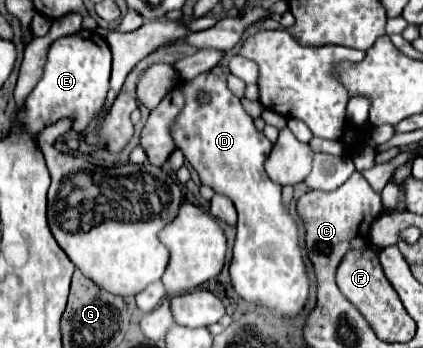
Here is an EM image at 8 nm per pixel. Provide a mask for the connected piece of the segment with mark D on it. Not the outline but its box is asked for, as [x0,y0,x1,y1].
[170,65,308,317]

